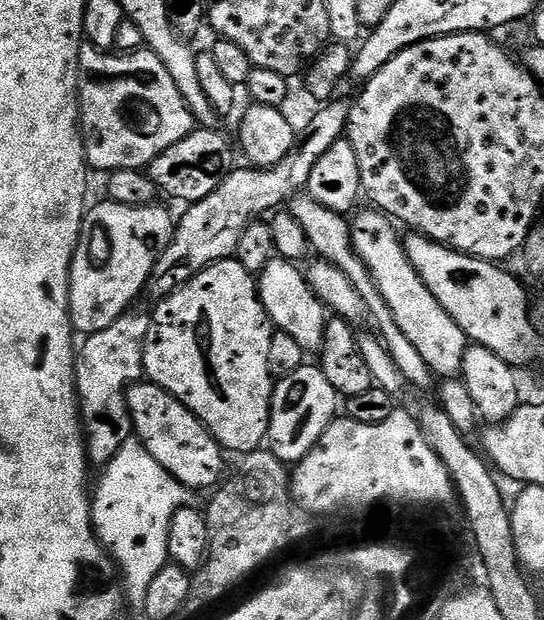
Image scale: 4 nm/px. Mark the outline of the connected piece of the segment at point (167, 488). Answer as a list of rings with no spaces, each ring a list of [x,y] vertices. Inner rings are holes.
[[[137,440],[125,442],[112,456],[110,463],[101,471],[102,479],[97,479],[92,490],[90,515],[94,521],[94,532],[98,536],[106,553],[114,560],[121,577],[124,579],[124,594],[134,604],[140,604],[148,592],[148,584],[156,580],[156,572],[160,572],[168,565],[170,553],[168,552],[168,528],[172,524],[172,516],[185,506],[194,506],[195,491],[188,489],[180,480],[176,480],[162,465],[144,448],[144,444]]]

